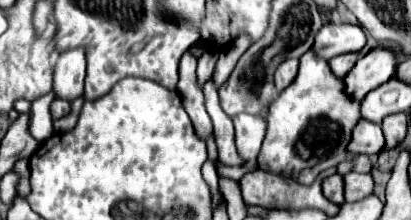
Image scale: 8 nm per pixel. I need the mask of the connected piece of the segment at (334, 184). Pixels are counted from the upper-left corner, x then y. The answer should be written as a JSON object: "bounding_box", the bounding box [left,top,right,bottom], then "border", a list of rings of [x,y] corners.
{"bounding_box":[323,174,345,204],"border":[[[333,174],[333,176],[323,180],[323,196],[331,202],[337,202],[337,204],[345,202],[345,198],[343,198],[343,178],[339,174]]]}

